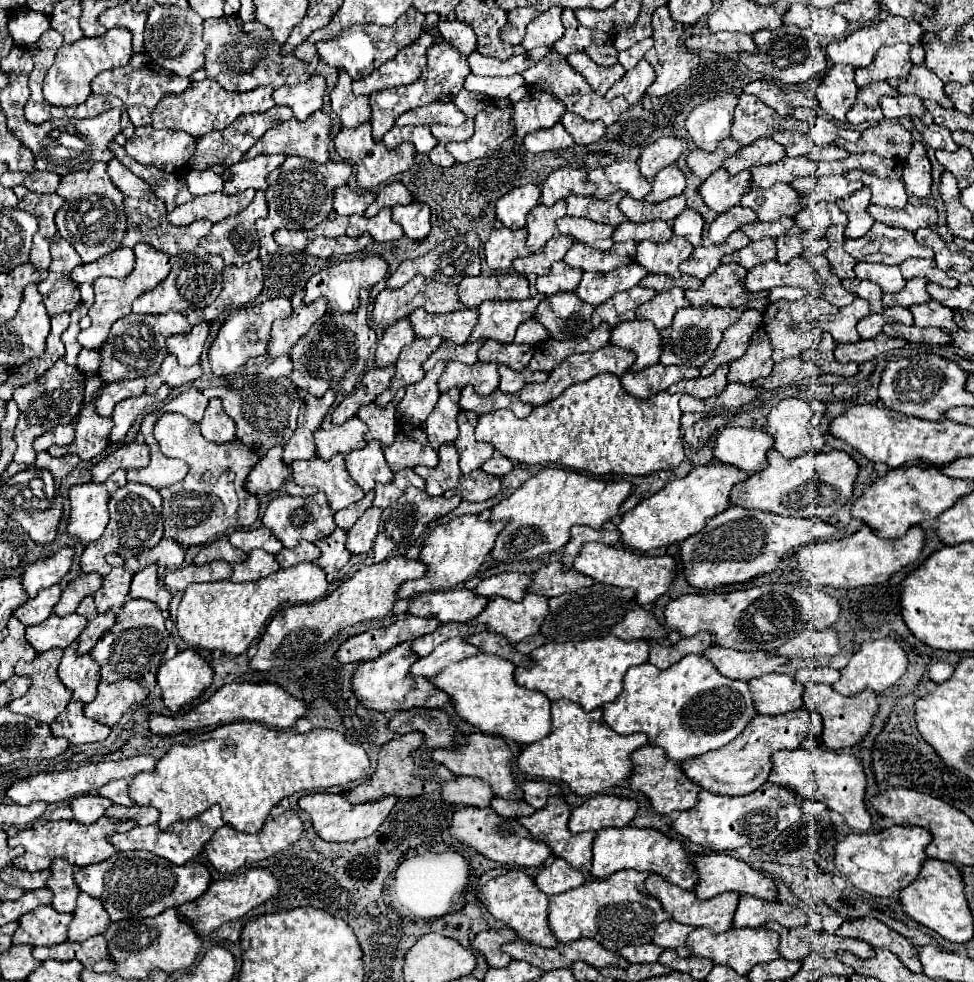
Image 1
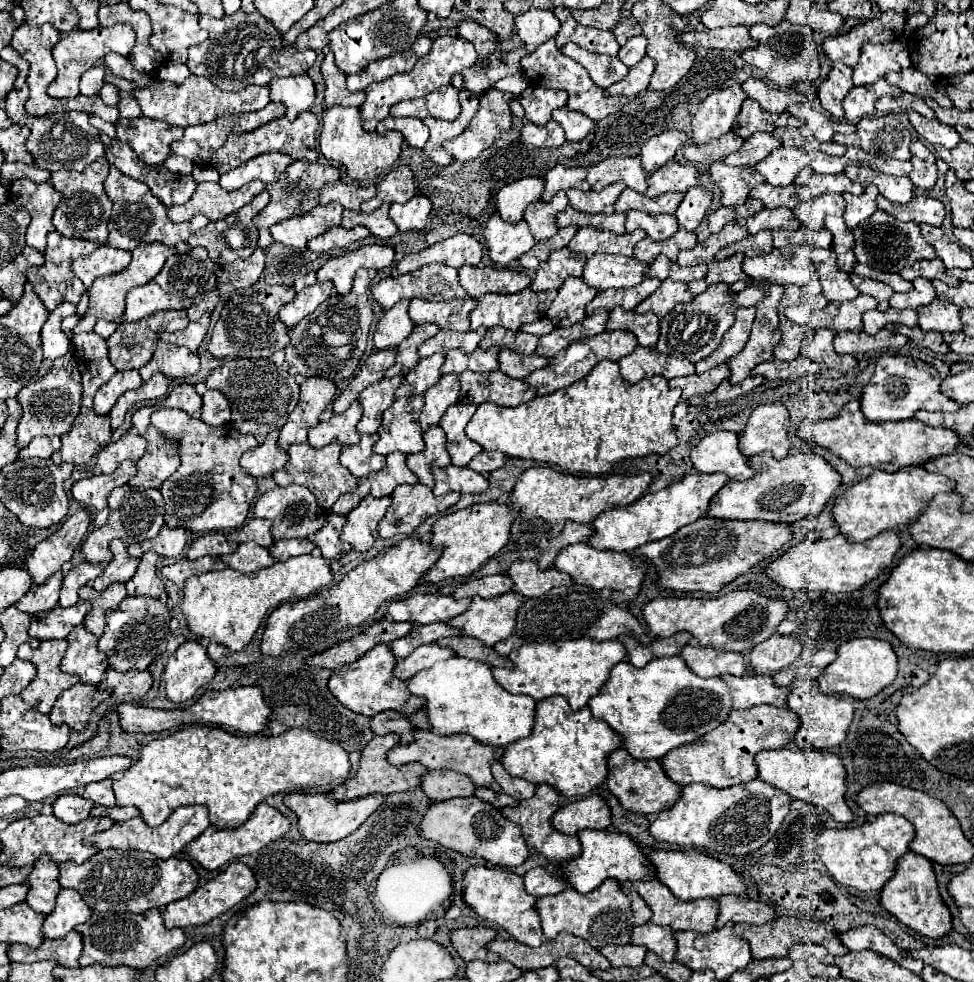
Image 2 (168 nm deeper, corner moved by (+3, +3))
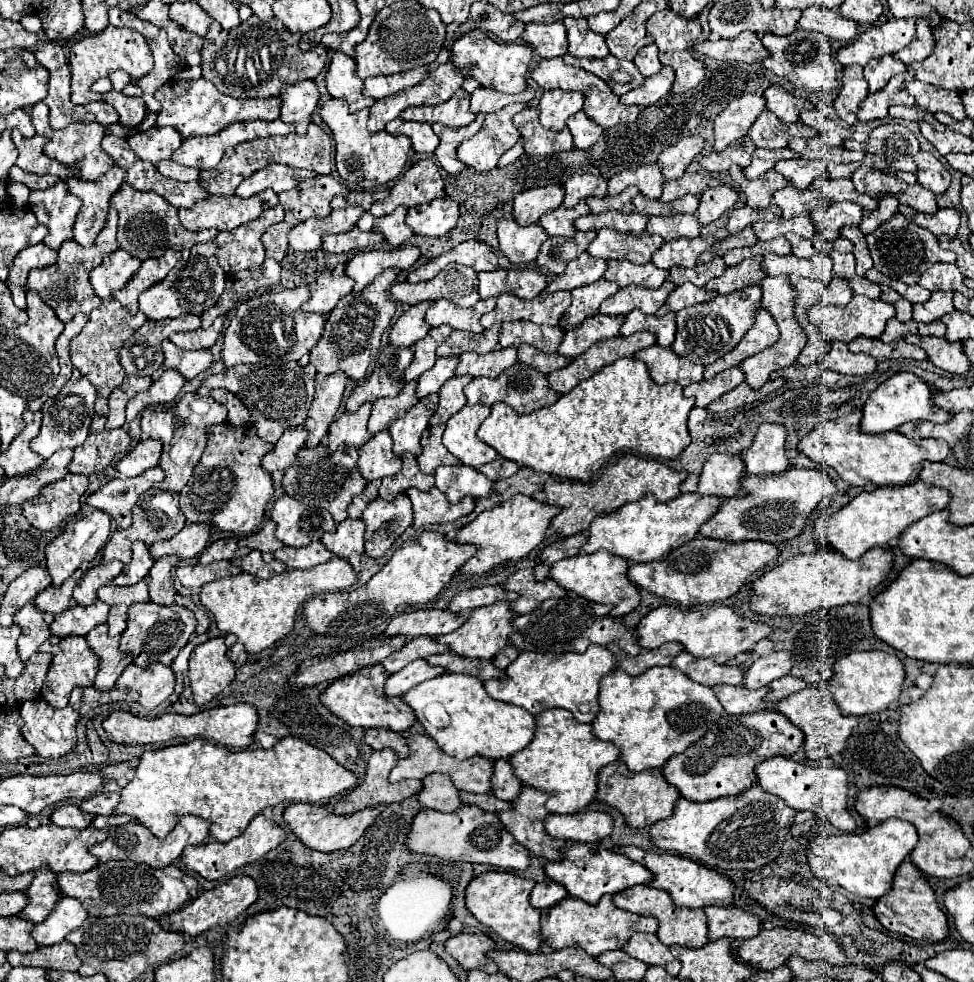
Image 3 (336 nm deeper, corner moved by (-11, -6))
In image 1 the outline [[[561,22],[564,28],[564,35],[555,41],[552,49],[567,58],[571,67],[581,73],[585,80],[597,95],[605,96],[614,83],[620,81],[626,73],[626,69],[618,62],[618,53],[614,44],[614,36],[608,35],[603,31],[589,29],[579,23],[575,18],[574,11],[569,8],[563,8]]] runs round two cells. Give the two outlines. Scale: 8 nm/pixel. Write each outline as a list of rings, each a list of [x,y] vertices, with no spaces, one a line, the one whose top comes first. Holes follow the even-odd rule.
[[[563,8],[561,22],[564,35],[555,41],[552,49],[566,57],[567,54],[579,51],[586,53],[599,65],[610,66],[618,63],[618,53],[614,44],[614,36],[603,31],[589,29],[579,23],[574,11]]]
[[[579,51],[567,54],[566,58],[571,67],[585,77],[587,83],[599,96],[605,96],[612,85],[620,81],[626,73],[626,69],[619,62],[610,66],[599,65],[589,55]]]

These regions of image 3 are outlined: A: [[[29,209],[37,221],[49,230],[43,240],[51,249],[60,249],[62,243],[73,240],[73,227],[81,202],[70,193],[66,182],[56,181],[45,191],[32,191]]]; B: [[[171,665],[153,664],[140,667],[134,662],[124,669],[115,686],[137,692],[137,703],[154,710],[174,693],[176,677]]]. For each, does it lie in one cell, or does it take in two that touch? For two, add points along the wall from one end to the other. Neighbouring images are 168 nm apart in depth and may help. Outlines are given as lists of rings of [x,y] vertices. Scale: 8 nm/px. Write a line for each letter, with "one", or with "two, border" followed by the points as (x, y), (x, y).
A: one
B: one

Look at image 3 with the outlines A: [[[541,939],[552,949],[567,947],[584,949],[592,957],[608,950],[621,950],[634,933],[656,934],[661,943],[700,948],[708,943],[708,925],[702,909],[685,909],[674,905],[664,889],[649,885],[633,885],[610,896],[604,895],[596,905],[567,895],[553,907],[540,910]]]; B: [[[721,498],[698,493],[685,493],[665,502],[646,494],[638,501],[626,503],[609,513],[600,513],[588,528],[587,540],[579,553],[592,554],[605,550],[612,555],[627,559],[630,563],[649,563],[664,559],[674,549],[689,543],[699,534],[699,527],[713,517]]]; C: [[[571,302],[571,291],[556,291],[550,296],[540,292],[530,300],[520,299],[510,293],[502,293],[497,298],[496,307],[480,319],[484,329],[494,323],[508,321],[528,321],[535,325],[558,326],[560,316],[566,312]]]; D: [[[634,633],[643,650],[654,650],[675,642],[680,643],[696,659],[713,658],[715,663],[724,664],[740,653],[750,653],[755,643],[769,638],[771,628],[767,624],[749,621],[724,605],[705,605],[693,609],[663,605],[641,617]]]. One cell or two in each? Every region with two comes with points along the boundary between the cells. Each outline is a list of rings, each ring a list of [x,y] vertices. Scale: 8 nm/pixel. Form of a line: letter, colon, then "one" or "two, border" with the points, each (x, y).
A: two, border (611, 896), (611, 901), (616, 906), (637, 914), (652, 916), (657, 921), (656, 933)
B: one
C: one
D: one

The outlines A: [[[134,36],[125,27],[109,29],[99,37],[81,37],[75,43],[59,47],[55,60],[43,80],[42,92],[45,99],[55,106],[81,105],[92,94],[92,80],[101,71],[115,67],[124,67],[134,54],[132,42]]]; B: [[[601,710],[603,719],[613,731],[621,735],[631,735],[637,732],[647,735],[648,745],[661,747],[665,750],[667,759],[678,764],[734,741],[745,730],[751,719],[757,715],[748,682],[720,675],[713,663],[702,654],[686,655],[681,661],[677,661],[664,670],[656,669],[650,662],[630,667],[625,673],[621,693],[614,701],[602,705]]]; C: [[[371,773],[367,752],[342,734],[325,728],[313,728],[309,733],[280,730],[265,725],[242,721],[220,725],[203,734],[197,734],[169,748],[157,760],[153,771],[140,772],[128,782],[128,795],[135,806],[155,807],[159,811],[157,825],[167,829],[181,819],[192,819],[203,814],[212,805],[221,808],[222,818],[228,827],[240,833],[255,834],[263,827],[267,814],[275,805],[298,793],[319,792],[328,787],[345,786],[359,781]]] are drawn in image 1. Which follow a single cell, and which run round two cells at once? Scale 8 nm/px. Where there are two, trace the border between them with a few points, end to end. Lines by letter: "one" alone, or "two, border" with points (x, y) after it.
A: one
B: one
C: one

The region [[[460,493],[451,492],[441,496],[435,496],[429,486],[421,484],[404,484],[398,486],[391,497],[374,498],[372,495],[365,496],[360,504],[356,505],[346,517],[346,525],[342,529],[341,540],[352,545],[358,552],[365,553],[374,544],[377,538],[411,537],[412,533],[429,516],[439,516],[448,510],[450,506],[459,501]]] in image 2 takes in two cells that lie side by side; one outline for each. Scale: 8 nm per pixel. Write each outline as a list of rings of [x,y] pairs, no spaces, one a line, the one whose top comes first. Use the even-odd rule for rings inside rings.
[[[404,484],[391,494],[391,503],[378,523],[377,538],[411,537],[429,516],[439,516],[459,501],[460,493],[451,492],[435,496],[429,486]]]
[[[365,496],[346,517],[341,540],[352,545],[358,552],[365,553],[374,544],[378,536],[378,523],[386,514],[391,497],[374,498]]]

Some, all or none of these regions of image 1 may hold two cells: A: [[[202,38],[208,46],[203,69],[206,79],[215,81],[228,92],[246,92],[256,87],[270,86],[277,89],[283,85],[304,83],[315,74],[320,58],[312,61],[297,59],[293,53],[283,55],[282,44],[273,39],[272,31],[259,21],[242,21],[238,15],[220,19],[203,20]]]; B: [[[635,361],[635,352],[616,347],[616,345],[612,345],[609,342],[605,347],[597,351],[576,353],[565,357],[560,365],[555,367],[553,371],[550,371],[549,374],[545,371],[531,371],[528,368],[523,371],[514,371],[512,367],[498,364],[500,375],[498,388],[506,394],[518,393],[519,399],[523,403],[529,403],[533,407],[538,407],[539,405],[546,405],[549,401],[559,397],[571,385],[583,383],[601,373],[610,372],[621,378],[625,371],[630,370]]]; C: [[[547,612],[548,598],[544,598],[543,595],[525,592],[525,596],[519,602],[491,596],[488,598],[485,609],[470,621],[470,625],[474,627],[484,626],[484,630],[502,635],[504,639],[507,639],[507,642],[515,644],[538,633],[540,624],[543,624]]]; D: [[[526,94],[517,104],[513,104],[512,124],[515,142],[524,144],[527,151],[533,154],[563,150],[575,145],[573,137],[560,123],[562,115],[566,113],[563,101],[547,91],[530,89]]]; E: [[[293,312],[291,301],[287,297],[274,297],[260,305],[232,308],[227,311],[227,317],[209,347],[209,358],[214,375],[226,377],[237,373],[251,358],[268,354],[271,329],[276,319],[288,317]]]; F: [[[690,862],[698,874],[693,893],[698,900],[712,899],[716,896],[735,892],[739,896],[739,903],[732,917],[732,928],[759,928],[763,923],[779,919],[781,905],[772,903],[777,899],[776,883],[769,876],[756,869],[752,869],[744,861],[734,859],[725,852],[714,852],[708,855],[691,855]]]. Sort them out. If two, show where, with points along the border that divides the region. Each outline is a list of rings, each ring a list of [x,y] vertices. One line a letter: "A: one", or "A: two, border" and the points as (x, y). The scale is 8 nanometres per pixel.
A: one
B: two, border (548, 374), (542, 382), (528, 382), (517, 392)
C: one
D: two, border (559, 122), (547, 128), (539, 128), (529, 132), (522, 139), (522, 142)
E: one
F: two, border (739, 896), (741, 894), (751, 894), (771, 902)

